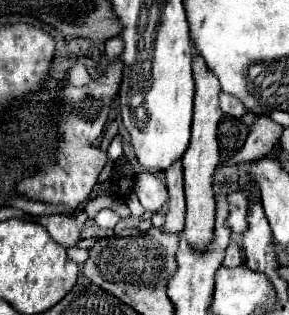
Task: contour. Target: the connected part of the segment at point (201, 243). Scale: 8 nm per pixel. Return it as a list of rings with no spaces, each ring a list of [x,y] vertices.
[[[195,52],[193,56],[193,76],[195,76],[195,114],[193,114],[193,132],[189,150],[183,154],[183,172],[185,172],[185,196],[187,196],[187,220],[183,236],[193,248],[209,246],[213,238],[213,212],[215,212],[215,192],[213,192],[213,172],[219,162],[217,146],[217,124],[221,120],[219,108],[219,82],[209,74],[205,62]]]

